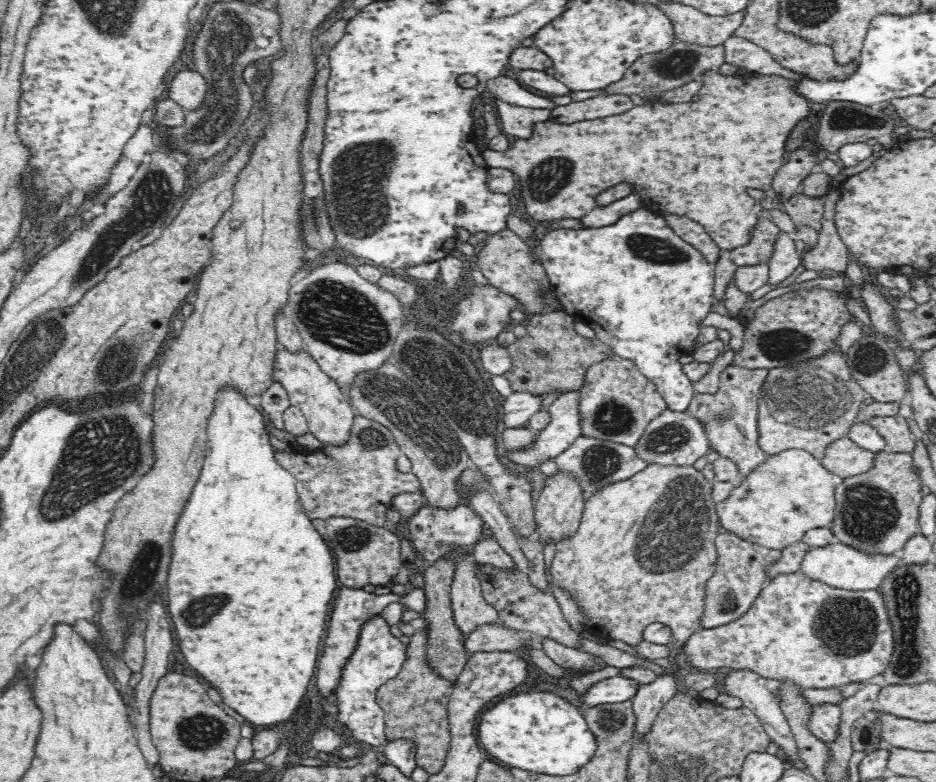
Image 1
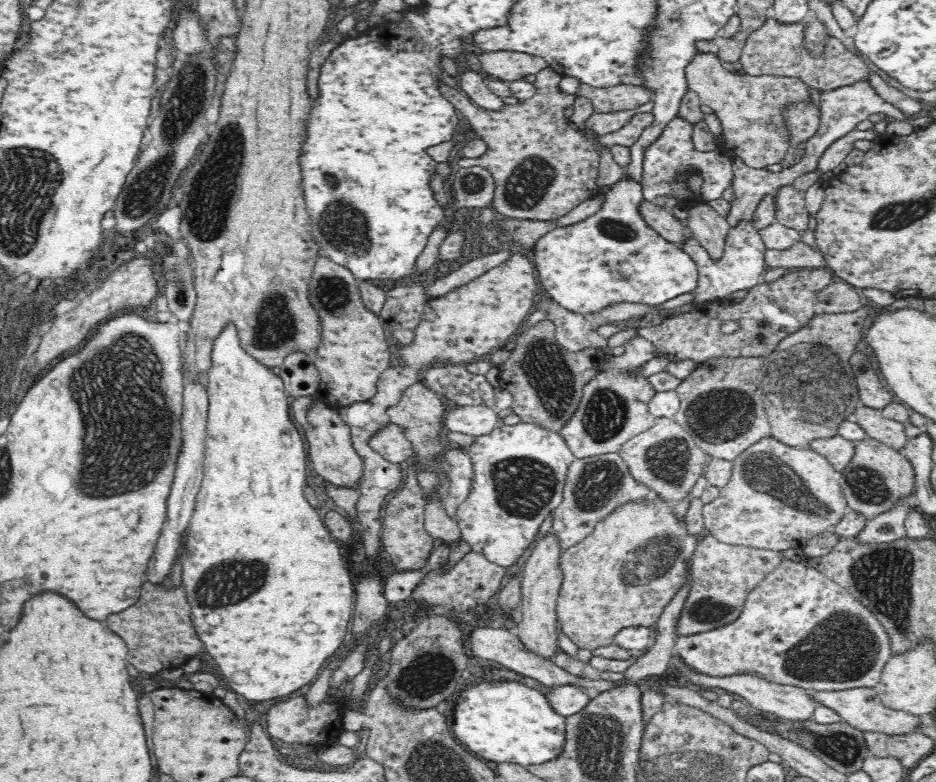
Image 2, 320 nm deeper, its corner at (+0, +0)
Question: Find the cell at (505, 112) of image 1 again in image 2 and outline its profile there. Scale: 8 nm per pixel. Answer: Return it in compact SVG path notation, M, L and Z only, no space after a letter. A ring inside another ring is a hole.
M464 68L458 72L454 83L462 90L475 105L488 110L498 110L504 103L502 99L486 87L486 81L472 69Z

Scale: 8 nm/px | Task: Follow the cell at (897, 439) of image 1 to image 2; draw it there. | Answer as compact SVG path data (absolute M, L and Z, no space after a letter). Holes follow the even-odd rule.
M860 404L855 407L852 419L874 440L884 442L894 449L902 449L906 444L904 424L886 418L882 409L871 409Z

